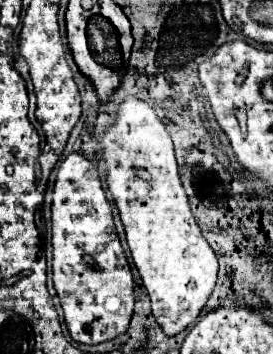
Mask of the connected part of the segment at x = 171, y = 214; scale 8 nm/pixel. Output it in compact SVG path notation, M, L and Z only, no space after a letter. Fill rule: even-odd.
M129 95L119 103L113 125L109 125L101 135L99 153L107 165L107 187L119 209L133 263L141 275L143 287L151 297L153 317L163 327L165 335L177 335L197 319L211 297L217 281L217 257L203 239L201 229L189 209L189 201L177 173L173 141L151 105Z

